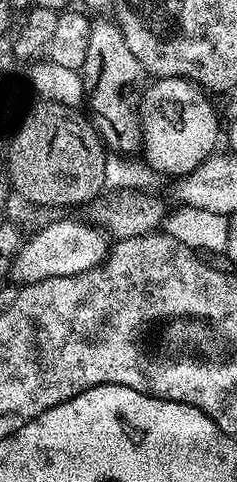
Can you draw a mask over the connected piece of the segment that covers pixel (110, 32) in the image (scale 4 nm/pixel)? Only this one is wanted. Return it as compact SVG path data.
M91 20L88 31L88 55L91 59L98 57L98 78L88 93L88 106L102 121L110 124L110 129L102 129L100 136L107 146L115 149L118 155L137 154L142 148L142 95L144 82L148 74L142 68L140 59L132 55L128 43L124 43L124 35L117 21Z

